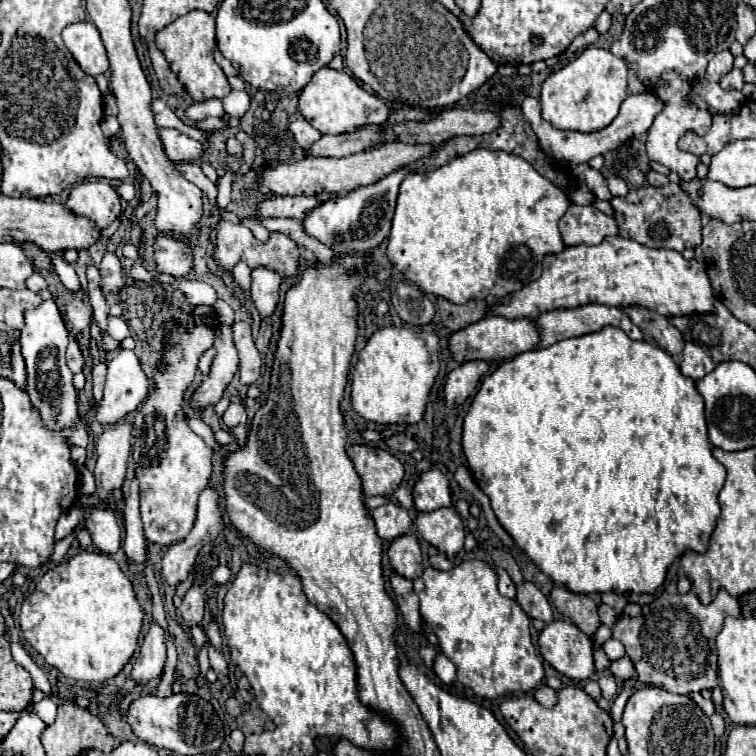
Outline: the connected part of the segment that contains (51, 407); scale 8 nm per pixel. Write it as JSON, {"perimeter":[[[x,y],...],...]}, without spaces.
{"perimeter":[[[45,300],[39,308],[25,314],[25,328],[21,330],[21,354],[27,366],[25,392],[33,402],[33,408],[41,414],[41,422],[51,432],[61,432],[65,428],[77,426],[81,416],[77,414],[77,390],[73,386],[73,372],[65,362],[65,348],[69,334],[65,322],[53,300]]]}

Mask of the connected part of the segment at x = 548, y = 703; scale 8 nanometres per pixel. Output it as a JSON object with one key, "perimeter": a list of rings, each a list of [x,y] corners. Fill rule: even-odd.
{"perimeter":[[[543,684],[543,686],[539,686],[539,688],[535,690],[535,700],[537,700],[541,706],[551,708],[551,706],[557,702],[557,692],[555,692],[553,688],[549,688],[547,684]]]}

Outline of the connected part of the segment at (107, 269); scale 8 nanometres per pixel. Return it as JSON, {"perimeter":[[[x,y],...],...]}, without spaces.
{"perimeter":[[[109,250],[105,252],[101,266],[99,266],[99,272],[101,272],[101,288],[103,288],[103,294],[107,296],[107,302],[109,304],[121,302],[117,294],[119,294],[119,288],[123,288],[127,282],[123,278],[121,262],[119,262],[115,252],[109,252]]]}

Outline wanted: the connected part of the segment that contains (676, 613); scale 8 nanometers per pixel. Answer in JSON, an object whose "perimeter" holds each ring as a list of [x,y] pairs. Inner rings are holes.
{"perimeter":[[[719,590],[713,602],[701,604],[695,592],[677,594],[677,592],[663,592],[657,600],[643,608],[643,614],[637,618],[621,614],[617,622],[611,626],[613,638],[625,646],[627,656],[633,660],[637,670],[637,680],[649,686],[659,686],[675,694],[689,694],[699,690],[713,690],[717,686],[717,650],[715,650],[715,636],[721,632],[725,616],[739,616],[739,602],[727,590]]]}

